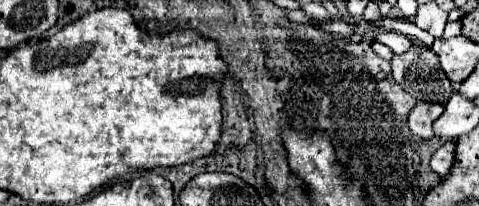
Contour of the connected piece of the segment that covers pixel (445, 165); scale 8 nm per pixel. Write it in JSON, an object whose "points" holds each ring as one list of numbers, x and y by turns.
{"points":[[447,141,445,145,441,145,433,159,431,159,431,167,441,175,441,177,447,177,451,173,451,167,453,167,453,159,455,159,455,143,453,141]]}

